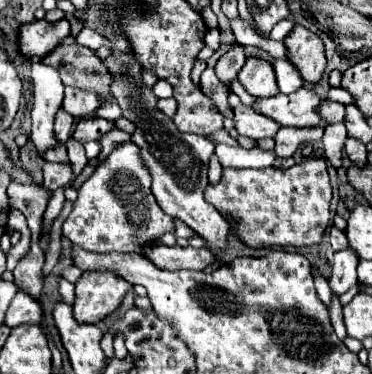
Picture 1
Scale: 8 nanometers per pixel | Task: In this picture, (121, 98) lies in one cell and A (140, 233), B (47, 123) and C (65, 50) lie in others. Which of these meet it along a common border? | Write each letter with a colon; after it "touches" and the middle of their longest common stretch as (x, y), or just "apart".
A: touches (151, 180)
B: apart
C: touches (110, 75)

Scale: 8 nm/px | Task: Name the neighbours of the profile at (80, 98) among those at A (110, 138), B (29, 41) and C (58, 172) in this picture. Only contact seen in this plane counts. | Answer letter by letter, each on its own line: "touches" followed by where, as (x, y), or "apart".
A: apart
B: apart
C: apart

